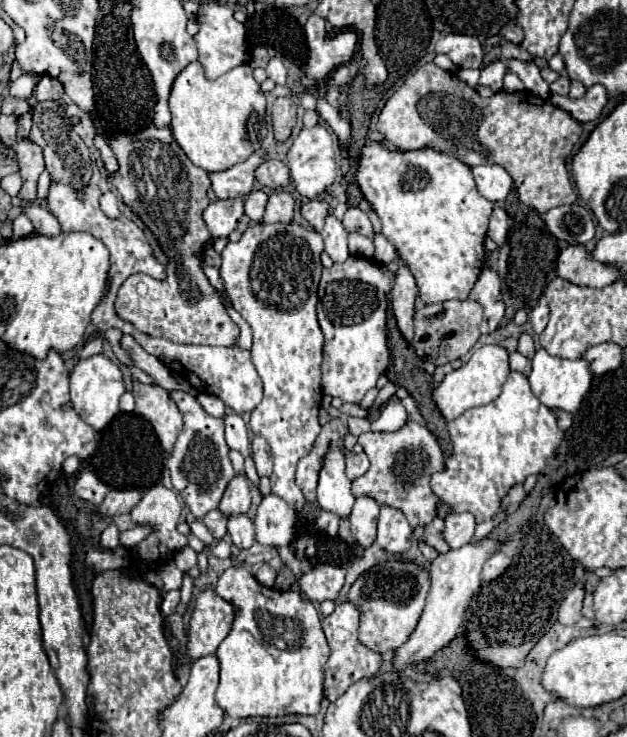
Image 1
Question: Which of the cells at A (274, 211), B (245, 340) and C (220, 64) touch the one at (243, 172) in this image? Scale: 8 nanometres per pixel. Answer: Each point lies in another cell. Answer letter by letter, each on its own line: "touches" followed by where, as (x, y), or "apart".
A: apart
B: apart
C: apart

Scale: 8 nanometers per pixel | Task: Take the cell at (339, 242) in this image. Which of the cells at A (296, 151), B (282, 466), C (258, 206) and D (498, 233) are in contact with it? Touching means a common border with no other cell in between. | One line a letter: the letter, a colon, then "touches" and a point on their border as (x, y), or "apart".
A: apart
B: touches (323, 241)
C: apart
D: apart

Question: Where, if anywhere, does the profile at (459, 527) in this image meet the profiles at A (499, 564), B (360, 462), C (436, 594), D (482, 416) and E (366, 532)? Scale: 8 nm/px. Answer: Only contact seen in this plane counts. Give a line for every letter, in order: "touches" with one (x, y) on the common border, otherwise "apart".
A: apart
B: apart
C: touches (461, 545)
D: touches (466, 512)
E: apart

